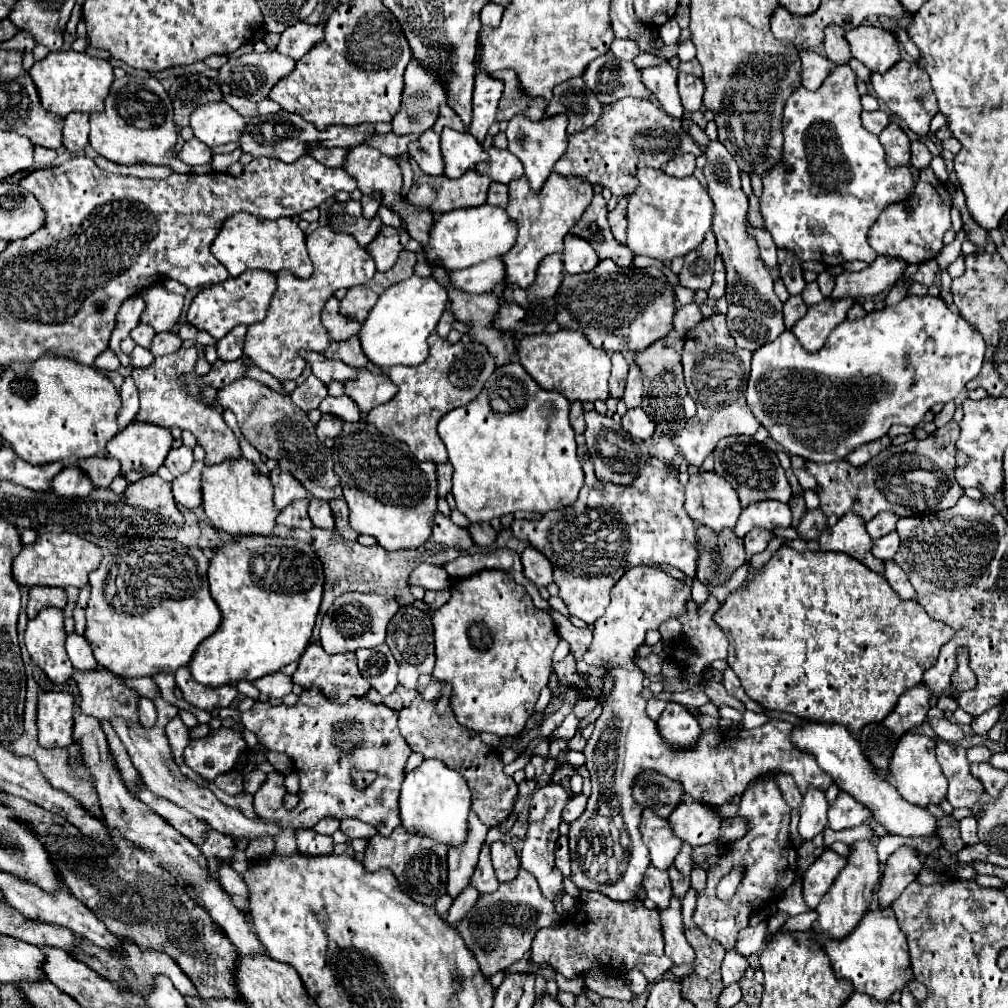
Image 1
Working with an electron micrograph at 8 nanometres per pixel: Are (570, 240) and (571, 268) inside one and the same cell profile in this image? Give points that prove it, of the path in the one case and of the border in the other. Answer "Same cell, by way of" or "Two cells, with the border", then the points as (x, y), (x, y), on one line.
Same cell, by way of (576, 254)

